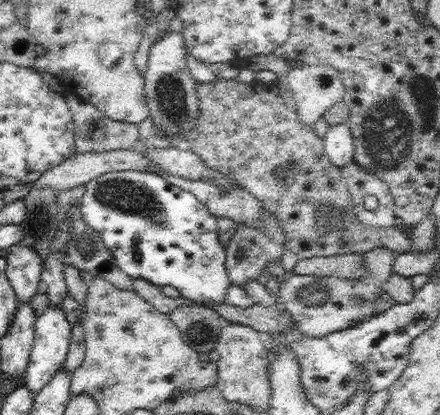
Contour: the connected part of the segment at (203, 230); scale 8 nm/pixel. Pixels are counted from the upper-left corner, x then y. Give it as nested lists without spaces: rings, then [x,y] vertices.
[[[120,170],[110,173],[105,173],[101,177],[85,183],[86,193],[78,200],[80,205],[80,213],[82,213],[82,219],[88,223],[96,233],[102,243],[106,246],[106,249],[110,250],[110,253],[115,257],[116,264],[120,266],[120,269],[127,273],[130,277],[137,280],[148,280],[156,285],[172,285],[178,289],[182,297],[186,297],[192,300],[196,304],[205,303],[205,305],[212,305],[212,302],[224,302],[226,301],[226,292],[230,287],[231,281],[226,271],[226,248],[220,244],[219,233],[217,230],[217,217],[210,212],[209,207],[206,207],[194,194],[187,190],[180,189],[180,187],[174,187],[170,185],[164,177],[158,175],[152,171],[134,171],[134,170]]]

